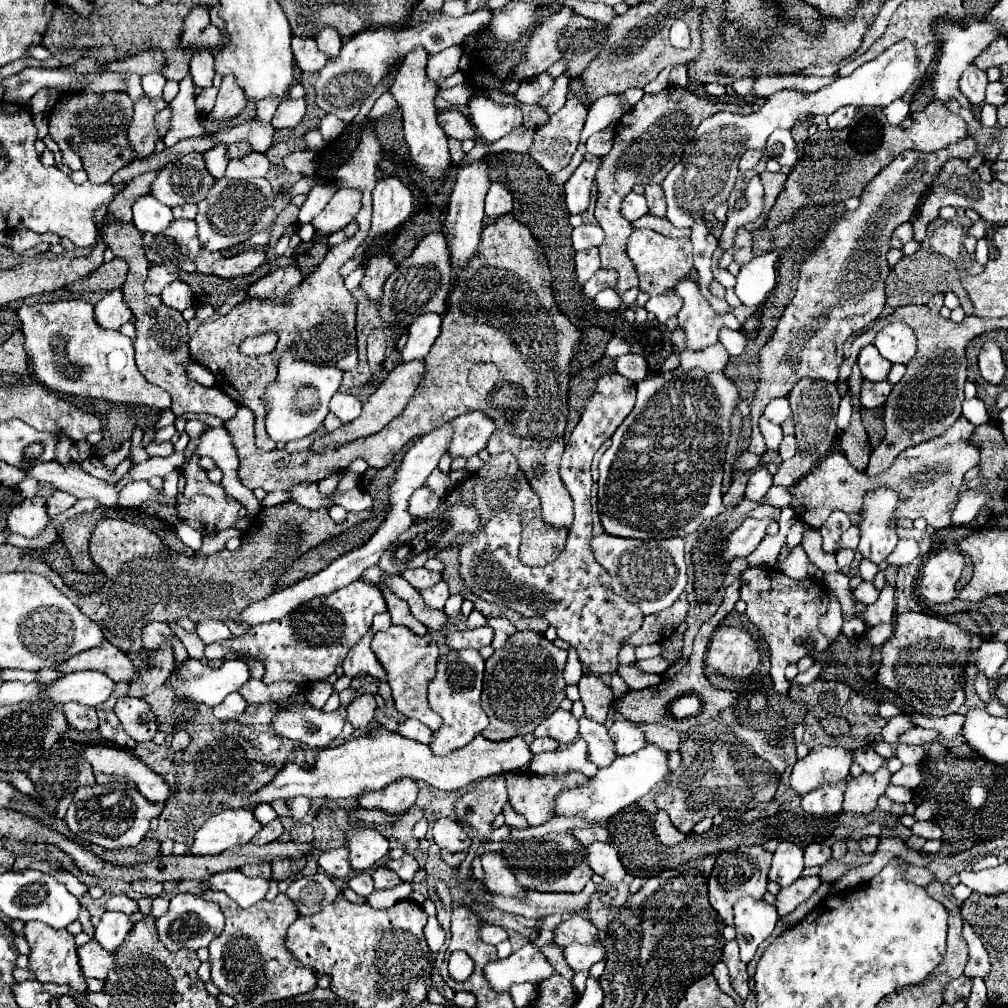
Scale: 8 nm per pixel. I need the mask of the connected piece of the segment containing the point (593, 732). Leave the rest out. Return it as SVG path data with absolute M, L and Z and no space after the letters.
M583 716L579 718L579 736L587 742L587 758L595 766L603 768L617 758L615 744L611 744L611 738L607 736L607 728L603 724Z

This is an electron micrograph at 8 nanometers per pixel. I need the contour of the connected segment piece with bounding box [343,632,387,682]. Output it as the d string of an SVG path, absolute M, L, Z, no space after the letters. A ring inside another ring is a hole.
M367 632L347 654L347 660L343 662L343 670L347 676L355 678L361 674L367 674L371 678L377 680L387 680L387 674L383 670L383 666L379 664L377 656L371 652L371 640L373 640L373 632Z

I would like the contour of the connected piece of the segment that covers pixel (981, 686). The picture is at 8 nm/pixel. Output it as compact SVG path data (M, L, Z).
M979 672L977 674L977 678L975 678L975 690L977 690L977 694L981 696L981 700L987 704L989 702L989 684L987 684L987 676L983 674L983 672Z

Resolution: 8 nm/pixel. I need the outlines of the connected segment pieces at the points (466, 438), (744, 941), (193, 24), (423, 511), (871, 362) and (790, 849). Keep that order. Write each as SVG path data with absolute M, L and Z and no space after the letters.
M467 412L457 416L449 454L465 458L479 454L487 446L493 432L497 432L497 424L485 412Z
M745 896L733 906L733 928L737 934L735 940L741 948L743 962L753 960L757 946L771 936L777 920L779 914L775 912L775 906L765 900Z
M203 6L193 8L187 18L183 20L181 28L181 48L195 48L195 50L211 50L225 46L225 36L217 30L217 26L209 20L209 10Z
M423 486L423 488L417 488L413 492L413 496L409 500L407 512L411 514L413 520L421 520L421 518L427 518L427 514L437 512L439 504L441 504L441 498L433 490Z
M869 344L869 346L865 346L861 350L857 364L861 368L863 378L869 380L869 382L881 382L881 380L885 380L887 374L889 374L889 370L891 370L891 362L885 360L873 344Z
M779 842L779 848L773 852L773 862L769 868L769 880L777 882L779 886L793 884L803 872L803 850L793 842Z

